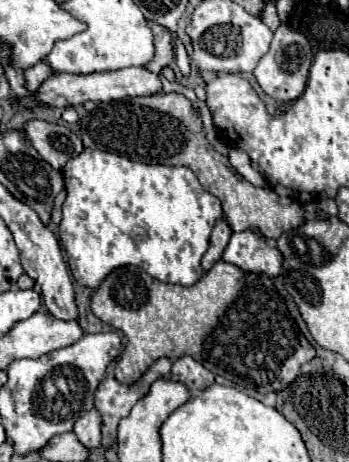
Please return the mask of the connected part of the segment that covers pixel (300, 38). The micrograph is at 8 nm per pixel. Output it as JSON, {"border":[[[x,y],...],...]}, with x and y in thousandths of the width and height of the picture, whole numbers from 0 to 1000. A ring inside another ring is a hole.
{"border":[[[808,52],[785,69],[785,87],[774,95],[774,108],[739,134],[739,143],[728,152],[728,165],[734,165],[739,182],[745,182],[745,190],[768,208],[779,208],[779,212],[791,212],[802,221],[848,216],[877,190],[877,169],[883,169],[883,152],[888,152],[894,126],[900,126],[900,113],[894,113],[894,100],[888,100],[883,82],[871,74],[860,74],[854,65],[837,65],[837,61]]]}

